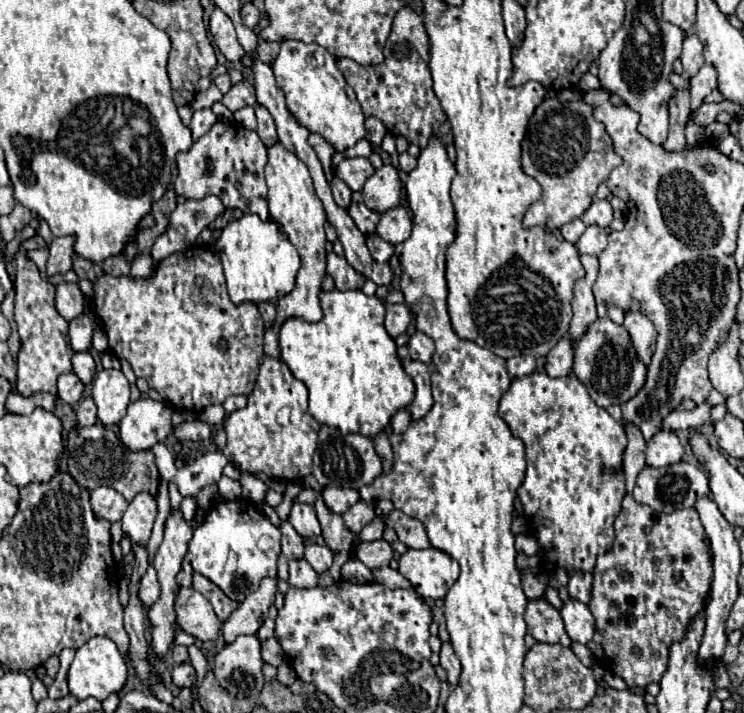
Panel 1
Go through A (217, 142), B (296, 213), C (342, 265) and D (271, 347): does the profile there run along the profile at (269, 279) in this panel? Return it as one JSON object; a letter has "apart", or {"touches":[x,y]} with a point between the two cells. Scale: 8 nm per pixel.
{"A":{"touches":[257,215]},"B":{"touches":[296,251]},"C":"apart","D":"apart"}

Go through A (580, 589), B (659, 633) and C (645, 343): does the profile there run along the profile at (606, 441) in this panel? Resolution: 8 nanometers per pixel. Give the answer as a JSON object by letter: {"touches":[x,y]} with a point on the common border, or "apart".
{"A":{"touches":[581,571]},"B":{"touches":[613,534]},"C":"apart"}

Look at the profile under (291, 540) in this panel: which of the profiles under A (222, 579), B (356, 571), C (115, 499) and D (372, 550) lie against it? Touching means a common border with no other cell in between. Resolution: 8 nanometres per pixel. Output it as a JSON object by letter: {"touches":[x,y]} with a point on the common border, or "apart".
{"A":{"touches":[280,540]},"B":"apart","C":"apart","D":"apart"}

